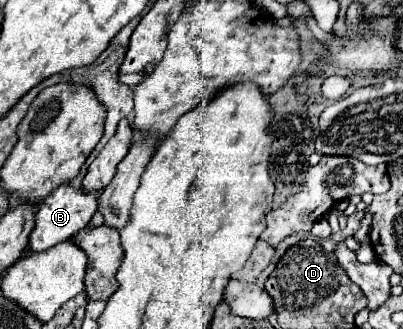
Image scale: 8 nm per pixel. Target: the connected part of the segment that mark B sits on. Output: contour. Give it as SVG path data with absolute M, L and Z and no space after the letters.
M64 184L64 188L56 188L56 192L52 192L52 196L48 196L48 200L44 200L44 204L40 204L36 212L36 226L30 234L28 246L34 252L42 252L62 240L72 238L92 220L98 208L98 200L100 200L100 192L84 192L84 188L74 188L72 184Z

